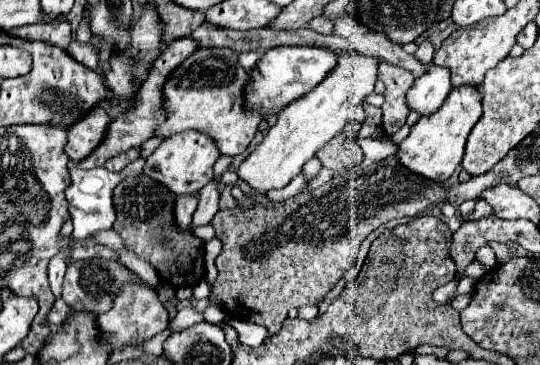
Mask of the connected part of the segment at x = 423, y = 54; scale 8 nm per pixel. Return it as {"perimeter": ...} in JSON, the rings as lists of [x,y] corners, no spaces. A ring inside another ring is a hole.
{"perimeter":[[[425,39],[419,47],[417,47],[417,51],[415,51],[415,57],[423,63],[423,65],[427,65],[431,59],[433,59],[433,45]]]}

